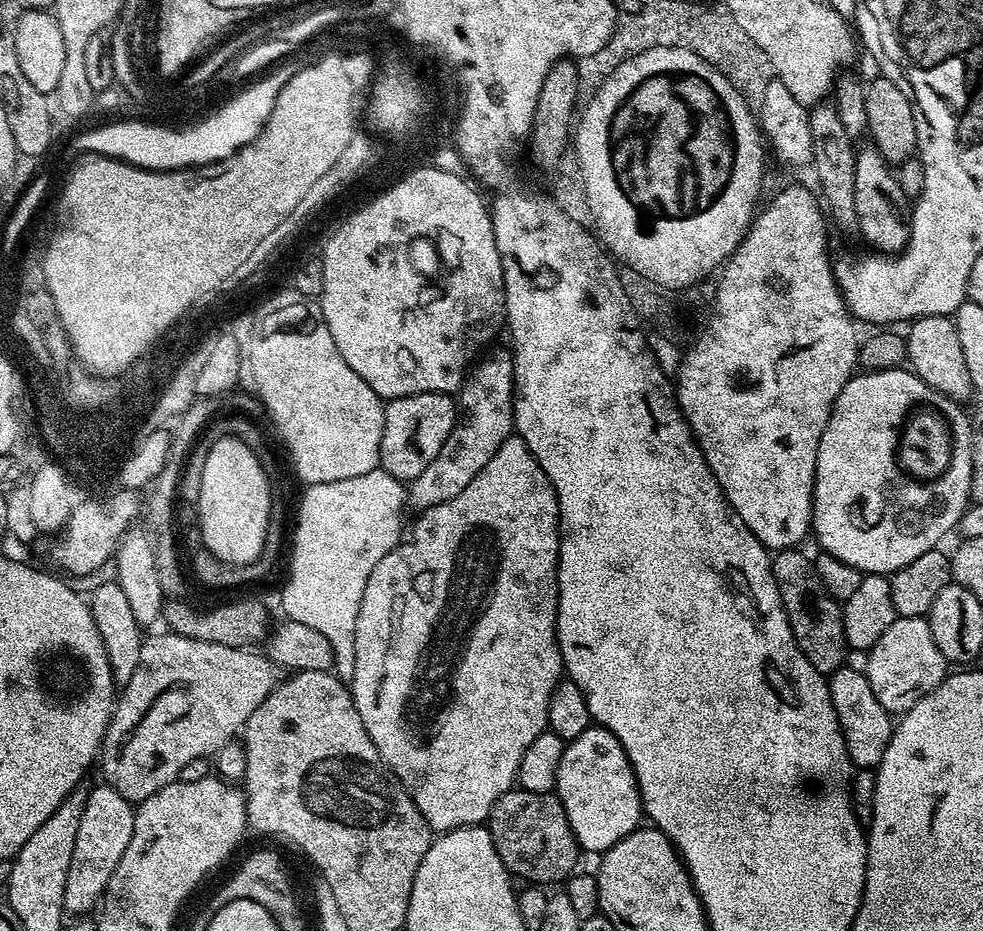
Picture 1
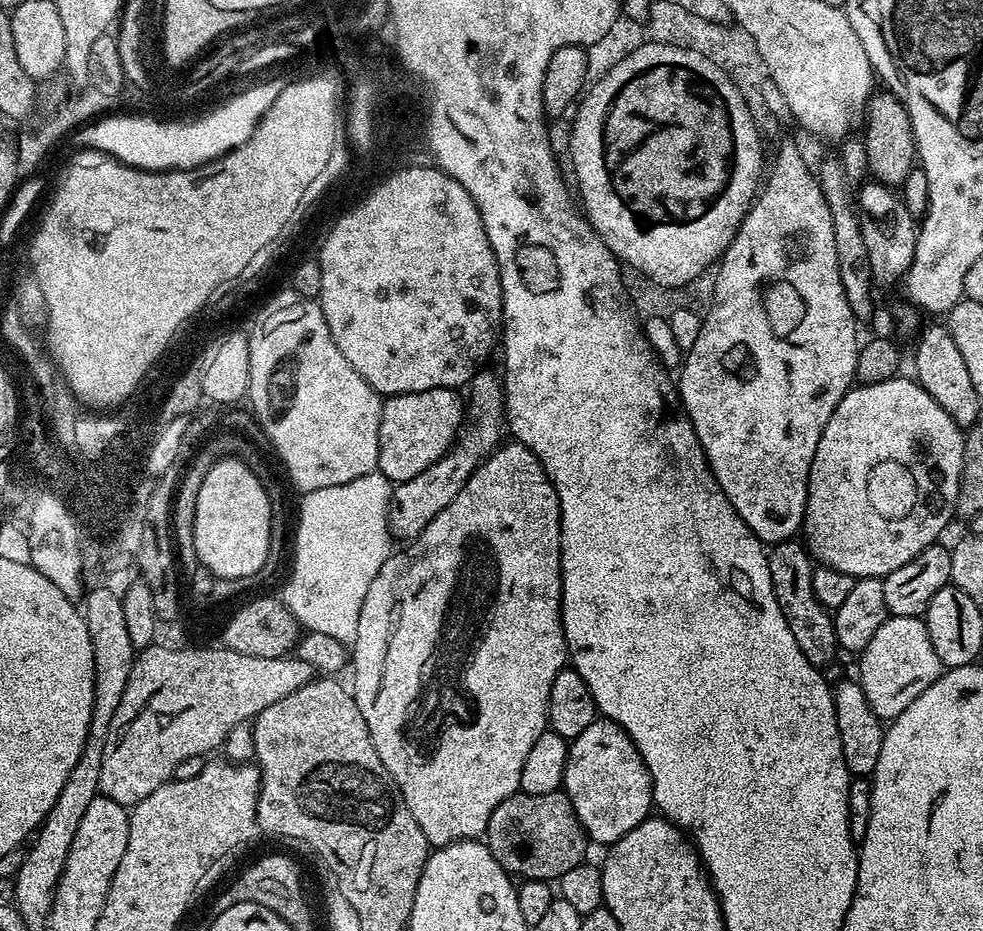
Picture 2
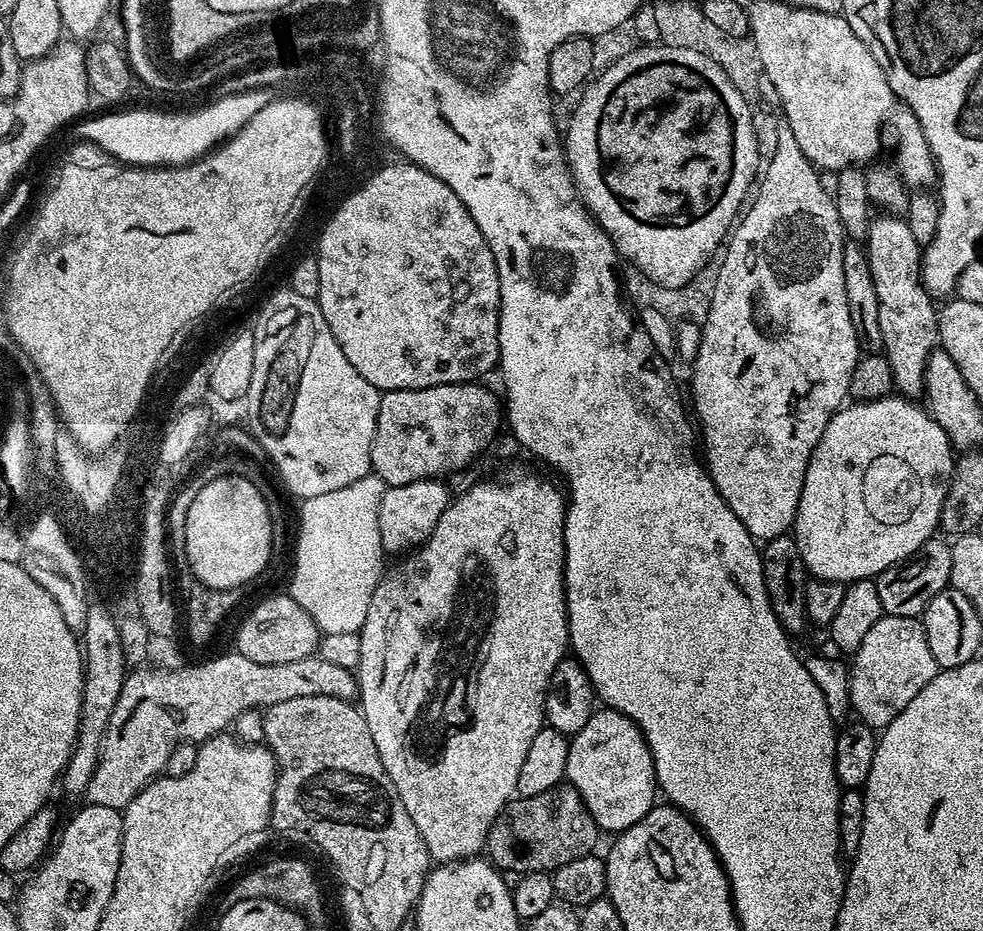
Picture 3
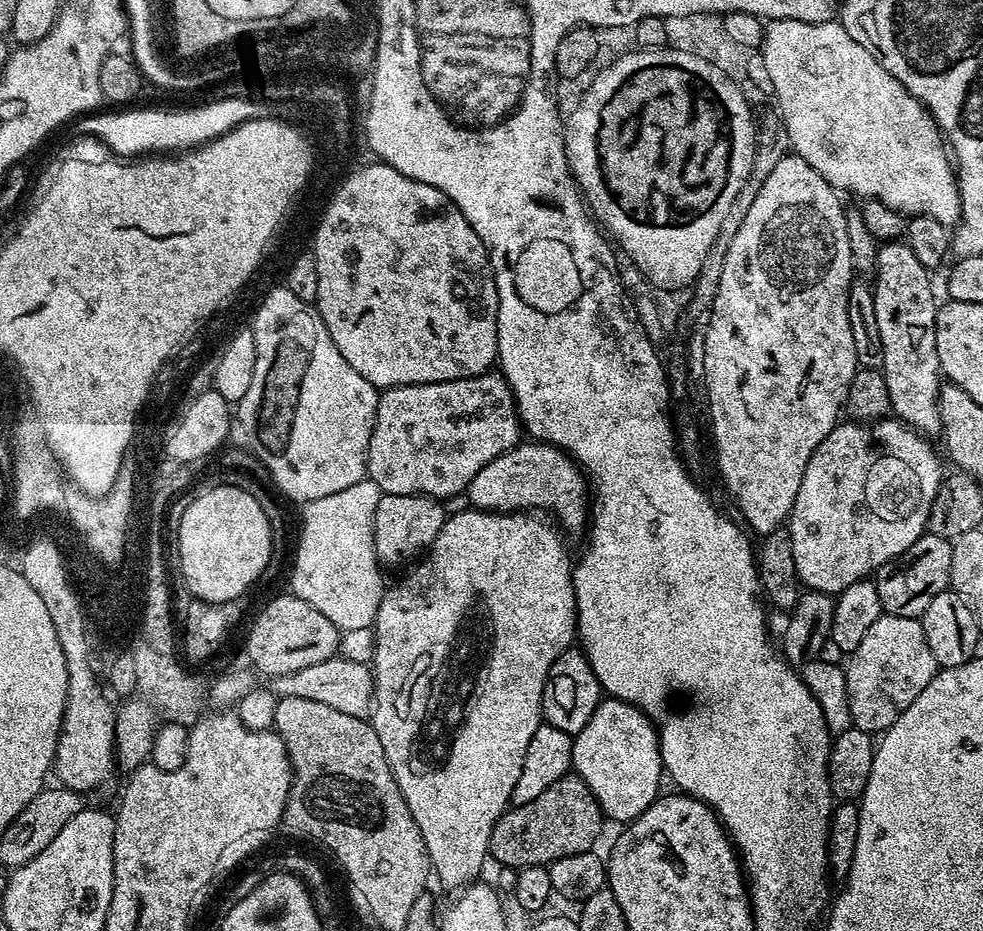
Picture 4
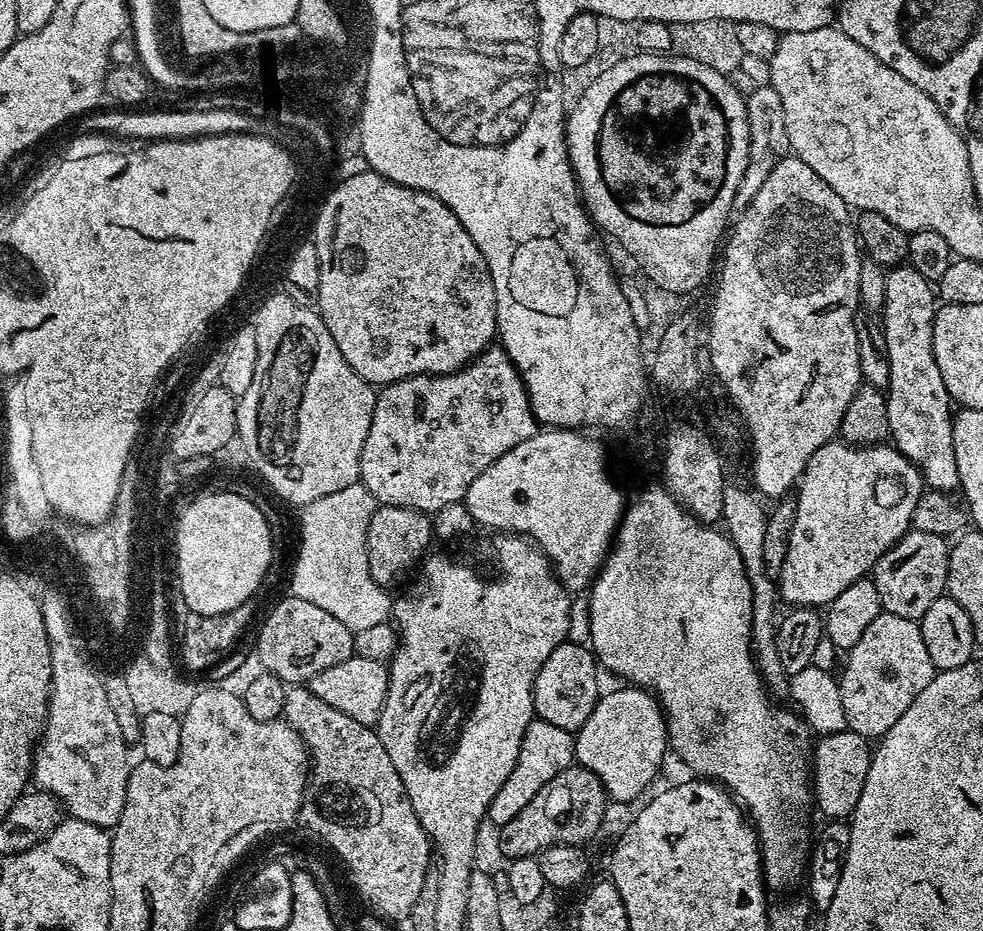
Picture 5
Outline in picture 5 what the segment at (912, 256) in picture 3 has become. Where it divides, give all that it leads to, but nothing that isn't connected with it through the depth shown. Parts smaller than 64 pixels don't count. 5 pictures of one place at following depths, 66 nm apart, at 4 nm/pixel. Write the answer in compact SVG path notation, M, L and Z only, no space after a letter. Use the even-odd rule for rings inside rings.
M911 266L893 267L885 278L885 288L882 345L889 360L888 435L895 448L918 469L931 491L952 494L960 486L958 462L954 462L954 408L946 382L938 374L932 346L938 296L933 285Z

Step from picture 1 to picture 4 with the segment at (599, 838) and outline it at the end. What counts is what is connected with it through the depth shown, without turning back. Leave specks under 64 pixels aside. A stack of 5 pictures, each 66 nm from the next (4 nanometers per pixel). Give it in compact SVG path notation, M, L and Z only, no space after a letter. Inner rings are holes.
M601 699L590 722L572 741L572 768L590 786L601 813L612 820L631 822L661 795L660 776L665 775L660 735L640 708L625 700Z

